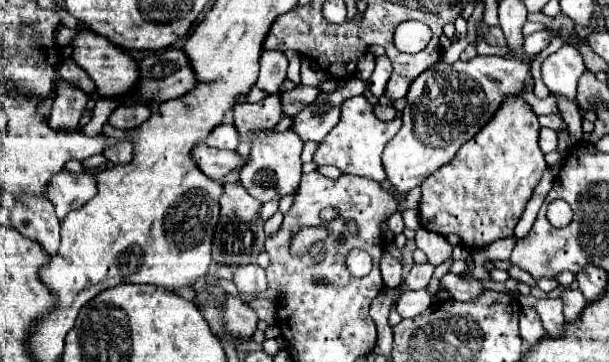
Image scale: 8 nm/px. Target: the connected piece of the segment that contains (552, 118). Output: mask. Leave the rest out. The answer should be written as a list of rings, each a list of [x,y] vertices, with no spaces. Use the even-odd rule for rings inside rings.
[[[540,115],[538,121],[540,121],[540,127],[550,127],[550,129],[554,129],[554,131],[566,127],[566,123],[564,123],[558,115]]]

